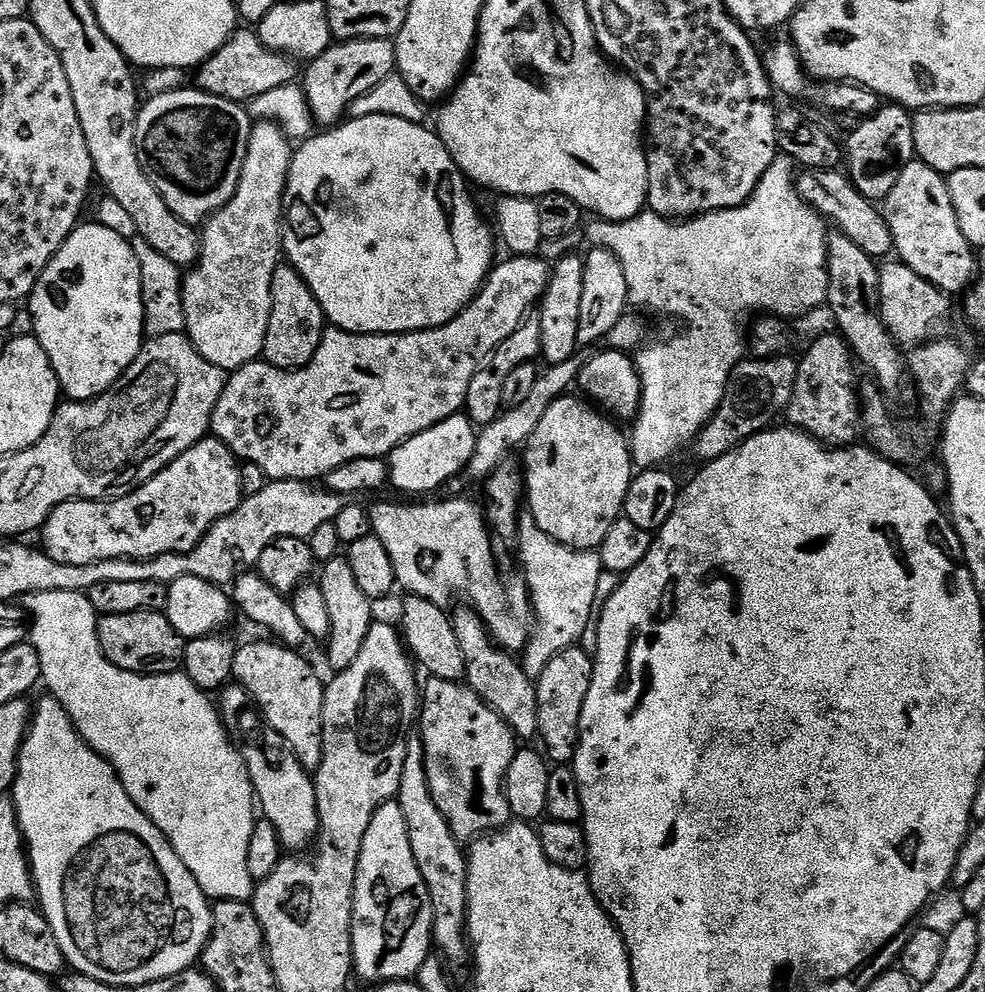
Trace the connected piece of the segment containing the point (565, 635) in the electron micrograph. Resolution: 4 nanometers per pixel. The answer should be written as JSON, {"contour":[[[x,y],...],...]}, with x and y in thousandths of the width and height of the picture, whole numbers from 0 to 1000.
{"contour":[[[539,518],[528,521],[526,549],[528,569],[532,572],[530,584],[536,591],[540,616],[544,618],[544,632],[530,658],[532,678],[545,685],[550,675],[571,655],[588,650],[595,631],[603,627],[603,602],[607,599],[607,583],[613,572],[609,557],[595,552],[580,552],[554,538]]]}

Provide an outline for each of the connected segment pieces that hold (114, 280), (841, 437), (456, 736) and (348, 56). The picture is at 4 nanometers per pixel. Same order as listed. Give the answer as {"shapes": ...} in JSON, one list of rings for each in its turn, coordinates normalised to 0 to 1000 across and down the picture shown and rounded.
{"shapes":[[[[88,224],[82,225],[69,237],[65,247],[57,253],[55,260],[49,265],[47,272],[39,280],[32,297],[27,303],[26,310],[35,321],[37,344],[43,349],[43,353],[47,353],[47,357],[51,361],[51,369],[61,386],[61,394],[69,403],[93,403],[97,399],[103,399],[108,393],[112,393],[112,389],[116,389],[116,385],[120,385],[120,381],[124,381],[124,377],[132,369],[132,365],[136,365],[136,361],[140,361],[142,350],[148,345],[146,309],[144,308],[144,280],[142,279],[140,260],[136,256],[130,240],[116,235],[116,233],[98,224],[91,224],[91,226],[88,226]]],[[[853,337],[832,339],[819,350],[816,364],[813,362],[808,368],[806,397],[798,412],[799,426],[843,452],[868,449],[872,445],[869,443],[873,440],[873,427],[875,431],[875,403],[871,398],[871,391],[869,395],[870,368],[867,366],[865,353]]],[[[441,684],[434,689],[428,694],[428,713],[424,718],[424,741],[430,747],[432,788],[437,790],[441,813],[445,813],[453,829],[457,829],[457,837],[469,849],[478,849],[513,834],[521,826],[518,808],[514,808],[512,785],[526,756],[526,746],[519,732],[474,689]]],[[[368,38],[346,40],[319,58],[307,73],[307,88],[318,122],[325,127],[340,127],[353,117],[353,109],[368,95],[380,91],[384,83],[403,72],[402,45],[397,39]]]]}

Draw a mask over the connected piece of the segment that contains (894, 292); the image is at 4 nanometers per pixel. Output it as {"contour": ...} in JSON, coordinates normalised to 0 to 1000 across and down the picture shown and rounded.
{"contour":[[[913,264],[901,266],[898,265],[893,271],[893,320],[897,322],[898,329],[915,348],[933,349],[953,336],[950,334],[953,333],[954,326],[962,319],[963,299],[944,284],[940,284],[940,280],[928,276],[928,272],[924,272],[924,268]]]}

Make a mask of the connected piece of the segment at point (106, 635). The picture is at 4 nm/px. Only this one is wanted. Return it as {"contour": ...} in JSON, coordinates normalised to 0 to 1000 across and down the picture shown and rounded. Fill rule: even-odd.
{"contour":[[[166,617],[102,621],[97,627],[97,634],[104,659],[108,659],[108,663],[124,675],[143,679],[161,679],[180,676],[186,670],[189,646],[181,639],[181,635],[177,635],[177,631],[171,626]]]}

